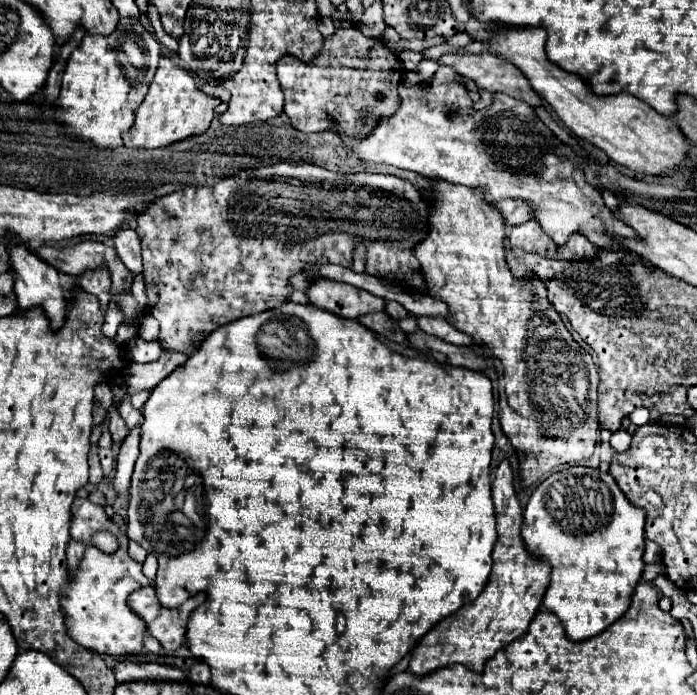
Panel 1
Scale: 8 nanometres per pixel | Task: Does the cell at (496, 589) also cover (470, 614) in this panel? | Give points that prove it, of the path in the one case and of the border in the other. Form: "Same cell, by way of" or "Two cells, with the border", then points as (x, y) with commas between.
Same cell, by way of (482, 600)

